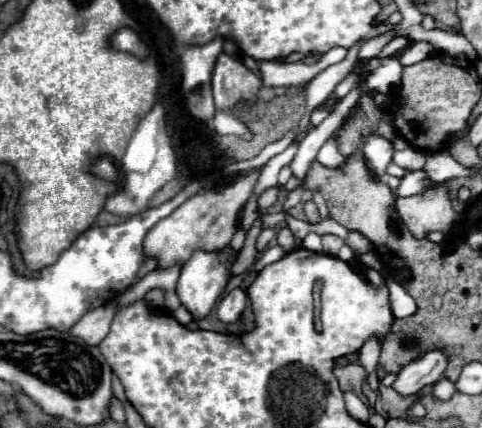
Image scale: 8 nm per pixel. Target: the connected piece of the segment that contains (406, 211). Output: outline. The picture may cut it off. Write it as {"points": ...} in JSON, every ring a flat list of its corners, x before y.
{"points":[[446,183,430,185,412,197,396,199,396,211,418,239,428,231,448,231,456,219]]}

